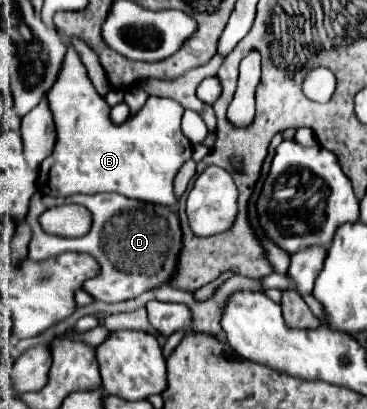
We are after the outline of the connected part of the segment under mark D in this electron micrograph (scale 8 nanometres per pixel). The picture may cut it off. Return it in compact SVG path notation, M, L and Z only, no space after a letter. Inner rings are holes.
M34 192L30 198L30 208L26 214L26 222L32 230L32 240L28 244L28 258L40 260L48 256L56 256L60 252L88 252L92 254L102 268L102 274L92 278L92 282L82 288L94 298L102 302L122 302L140 296L142 292L166 284L172 276L176 256L180 252L180 224L174 210L162 206L150 206L144 202L128 200L120 194L76 194L68 198L54 198ZM60 204L80 204L92 212L92 230L82 238L62 238L50 236L40 230L38 216L42 208L52 208Z

